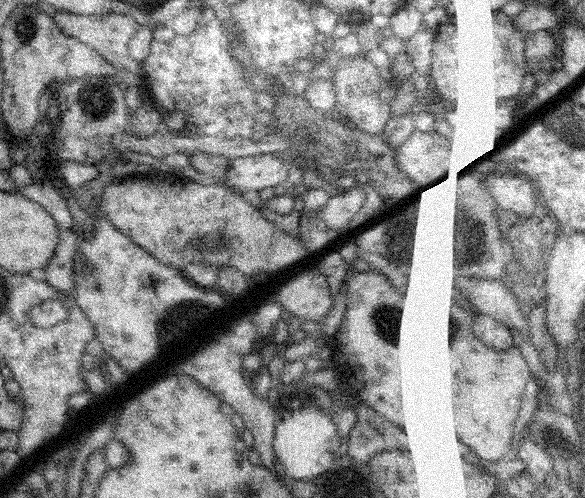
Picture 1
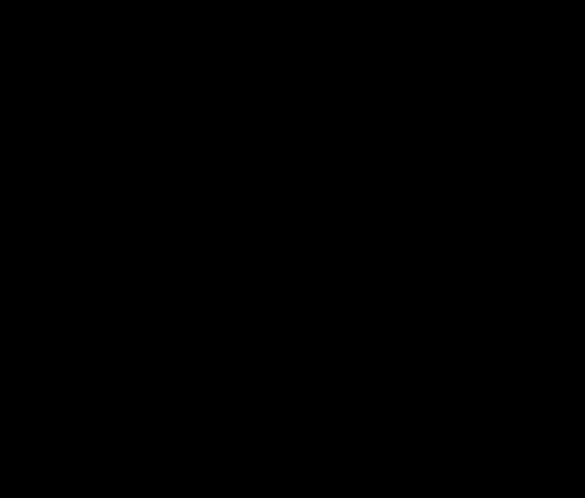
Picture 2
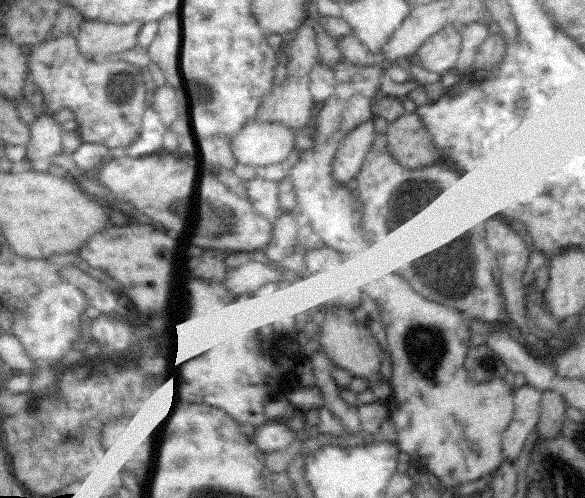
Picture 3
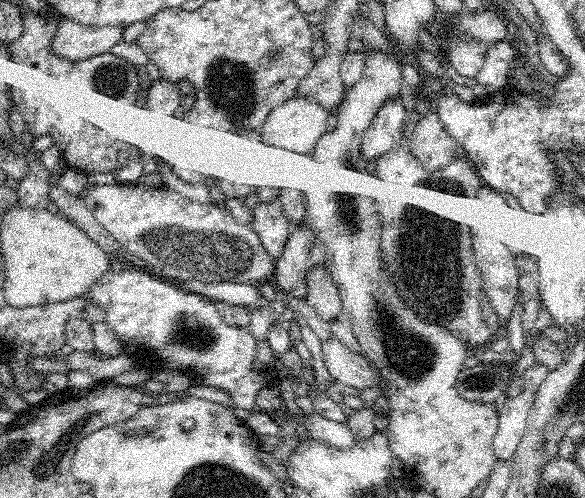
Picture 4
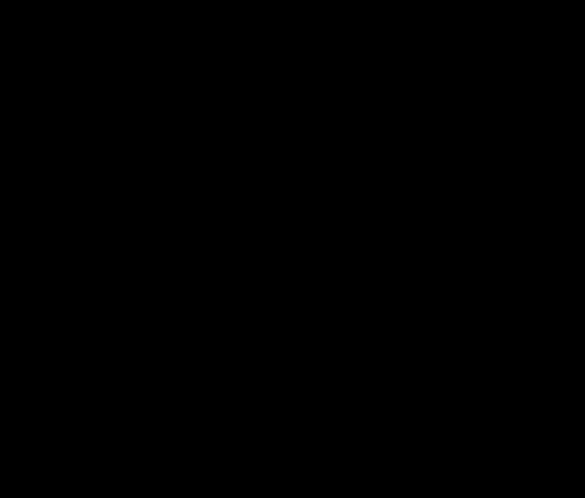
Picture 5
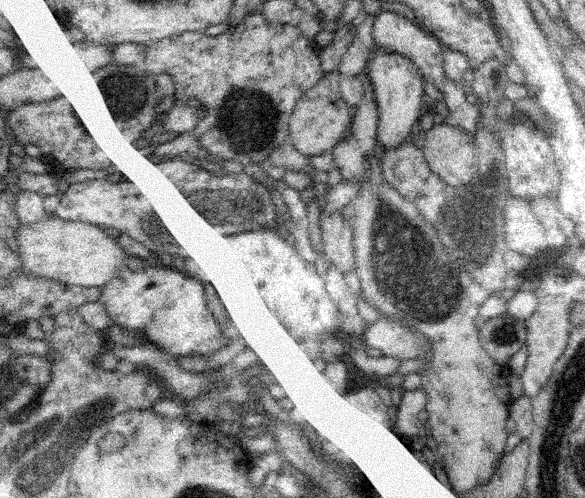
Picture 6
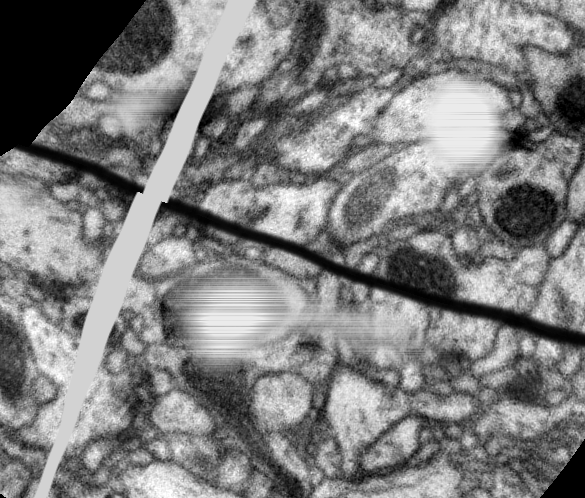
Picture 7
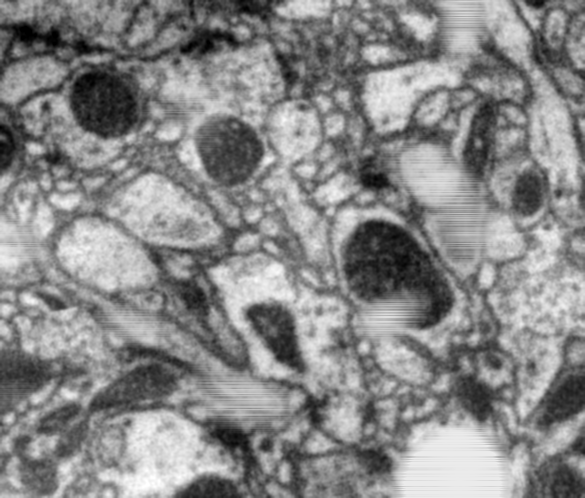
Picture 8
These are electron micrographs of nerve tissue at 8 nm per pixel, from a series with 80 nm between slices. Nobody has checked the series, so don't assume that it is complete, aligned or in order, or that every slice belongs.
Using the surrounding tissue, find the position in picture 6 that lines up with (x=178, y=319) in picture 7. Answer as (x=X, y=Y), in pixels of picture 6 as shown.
(x=447, y=291)

